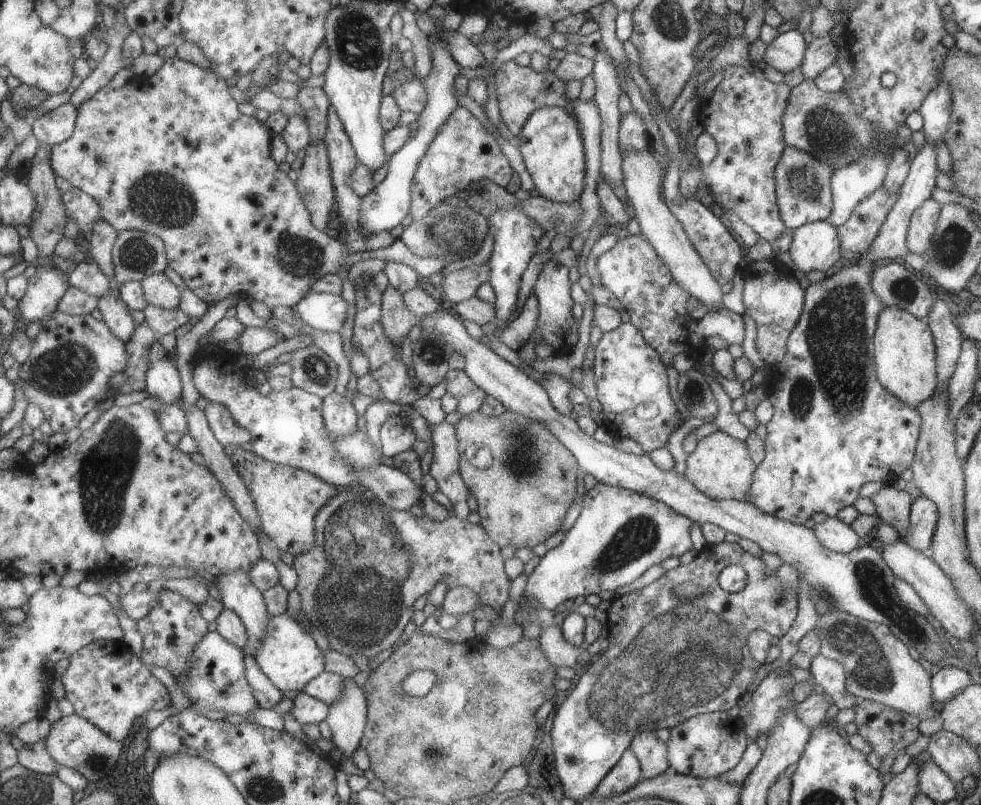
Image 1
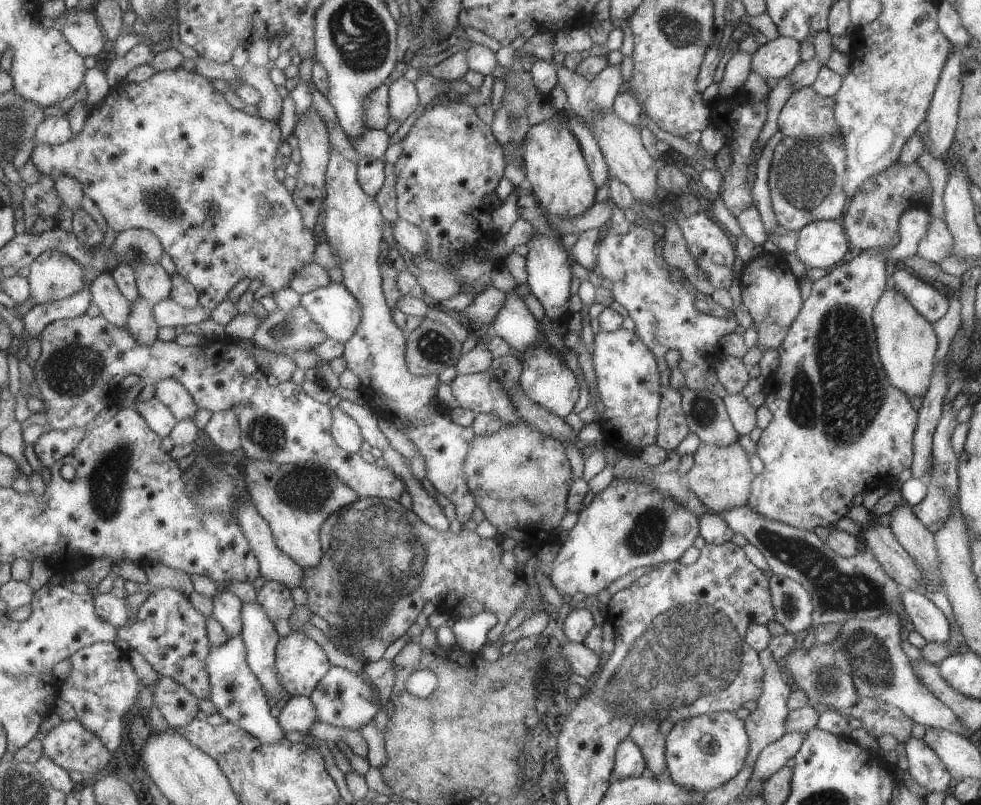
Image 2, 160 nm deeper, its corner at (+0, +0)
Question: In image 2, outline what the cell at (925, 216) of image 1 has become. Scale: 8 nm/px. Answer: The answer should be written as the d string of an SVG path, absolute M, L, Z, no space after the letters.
M930 217L925 235L917 243L916 255L937 265L937 262L949 257L951 248L951 232L941 219Z

